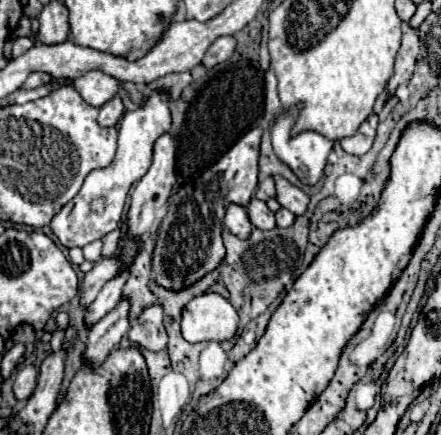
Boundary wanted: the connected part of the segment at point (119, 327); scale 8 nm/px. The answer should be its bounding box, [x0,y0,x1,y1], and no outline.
[85,298,131,366]

